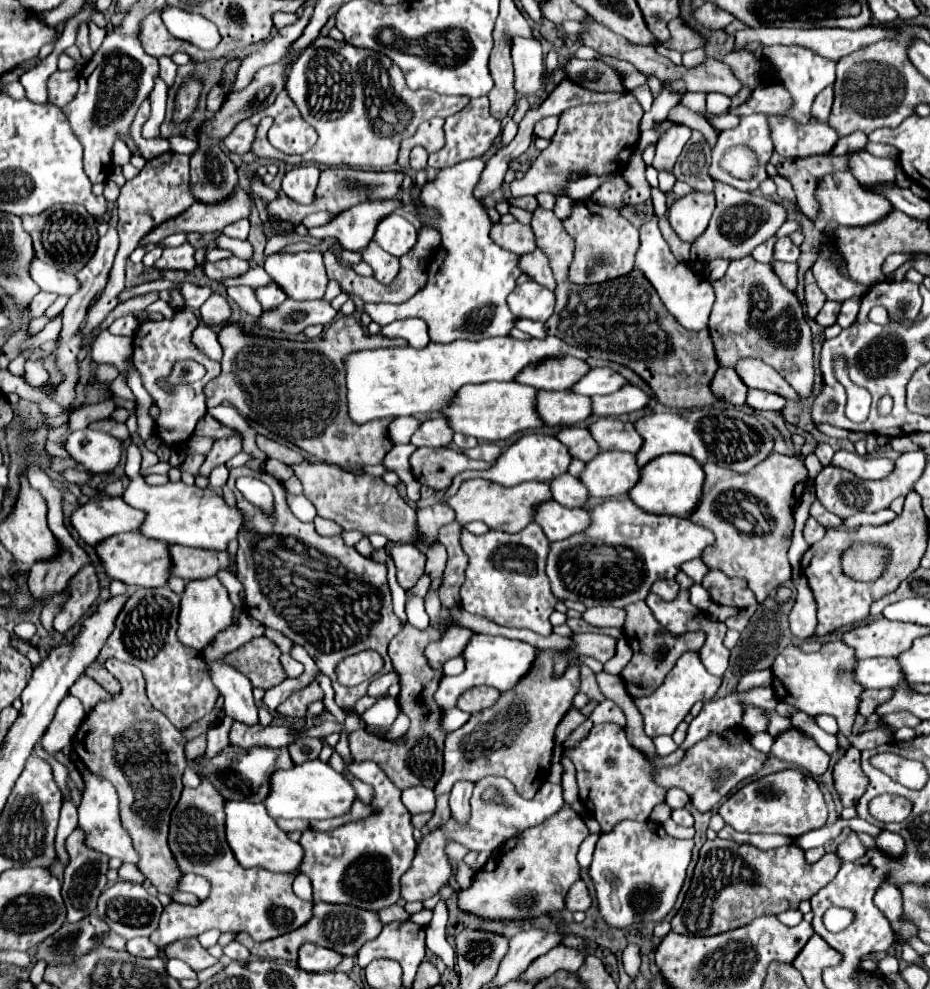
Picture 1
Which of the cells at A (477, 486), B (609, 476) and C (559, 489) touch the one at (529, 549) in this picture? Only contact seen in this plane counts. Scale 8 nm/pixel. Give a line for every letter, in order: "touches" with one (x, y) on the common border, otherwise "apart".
A: touches (511, 532)
B: apart
C: apart

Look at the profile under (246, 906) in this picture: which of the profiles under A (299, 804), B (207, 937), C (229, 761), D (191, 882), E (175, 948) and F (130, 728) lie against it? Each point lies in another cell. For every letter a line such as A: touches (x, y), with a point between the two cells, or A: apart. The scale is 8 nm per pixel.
A: apart
B: touches (210, 929)
C: touches (214, 787)
D: touches (204, 878)
E: touches (179, 940)
F: touches (168, 834)

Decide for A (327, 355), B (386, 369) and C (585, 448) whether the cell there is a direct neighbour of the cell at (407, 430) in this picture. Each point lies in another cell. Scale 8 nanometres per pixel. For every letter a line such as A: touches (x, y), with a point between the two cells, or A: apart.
A: touches (386, 434)
B: touches (401, 416)
C: apart

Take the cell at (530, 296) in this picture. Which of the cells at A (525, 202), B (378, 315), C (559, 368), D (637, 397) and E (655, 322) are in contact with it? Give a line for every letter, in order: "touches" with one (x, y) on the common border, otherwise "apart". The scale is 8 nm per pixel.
A: apart
B: touches (508, 305)
C: apart
D: apart
E: touches (553, 308)

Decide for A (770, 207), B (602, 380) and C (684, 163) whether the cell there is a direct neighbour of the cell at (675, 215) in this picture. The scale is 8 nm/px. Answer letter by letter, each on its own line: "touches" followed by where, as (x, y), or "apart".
A: touches (710, 219)
B: apart
C: touches (702, 191)

